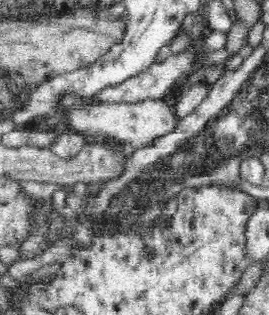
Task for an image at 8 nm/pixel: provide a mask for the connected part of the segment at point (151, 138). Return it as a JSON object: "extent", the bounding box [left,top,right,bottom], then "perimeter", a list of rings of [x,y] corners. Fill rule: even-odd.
{"extent":[58,96,180,149],"perimeter":[[[64,96],[58,107],[64,107],[70,115],[68,128],[83,133],[92,140],[108,140],[122,143],[129,149],[152,146],[156,139],[174,132],[180,124],[172,105],[164,99],[144,99],[138,102],[85,102],[82,97]]]}

